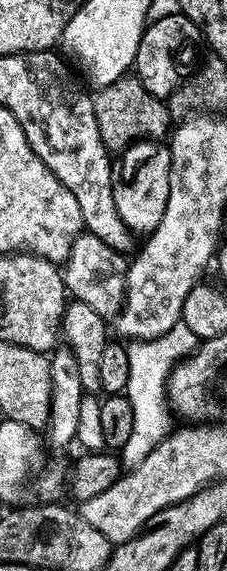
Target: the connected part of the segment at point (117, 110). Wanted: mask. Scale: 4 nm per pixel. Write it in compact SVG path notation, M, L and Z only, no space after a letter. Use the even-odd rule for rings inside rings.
M134 76L114 80L114 84L99 87L92 99L94 116L98 120L98 132L102 144L108 151L124 150L143 138L160 138L169 133L172 117L163 98L155 98Z

